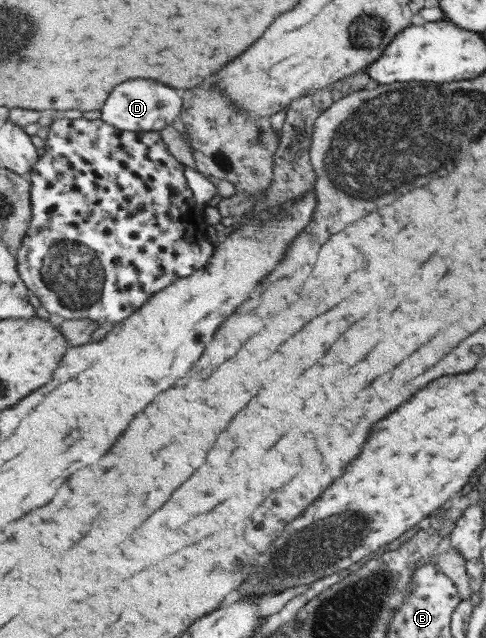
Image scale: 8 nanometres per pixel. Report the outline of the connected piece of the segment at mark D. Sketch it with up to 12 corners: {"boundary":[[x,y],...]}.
{"boundary":[[154,80],[114,88],[101,119],[118,130],[159,131],[182,98]]}

